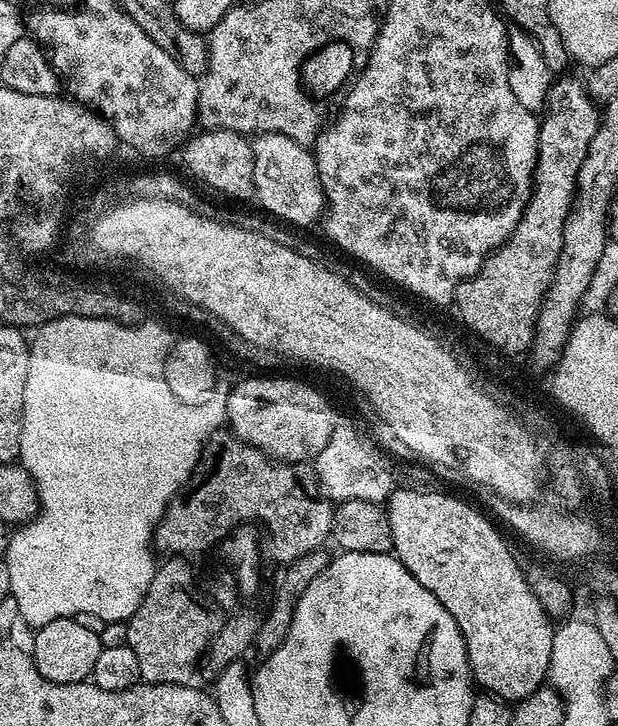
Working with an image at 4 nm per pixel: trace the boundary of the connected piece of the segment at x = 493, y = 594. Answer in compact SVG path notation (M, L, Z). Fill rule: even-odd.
M397 487L386 501L394 555L408 573L452 616L460 627L468 651L468 664L481 689L509 702L519 702L545 683L552 663L554 624L528 585L525 569L512 557L508 544L496 533L496 528L480 512L475 512L464 500L444 492L419 492L416 488Z

